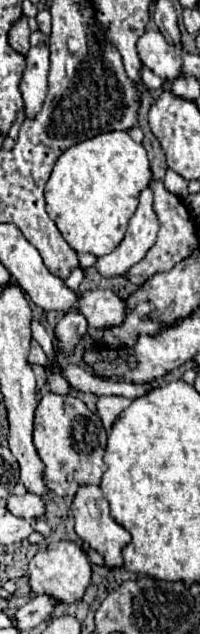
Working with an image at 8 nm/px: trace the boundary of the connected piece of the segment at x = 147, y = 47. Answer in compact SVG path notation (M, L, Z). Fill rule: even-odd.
M145 31L137 41L139 59L161 79L175 81L183 65L183 45L169 43L159 31Z

